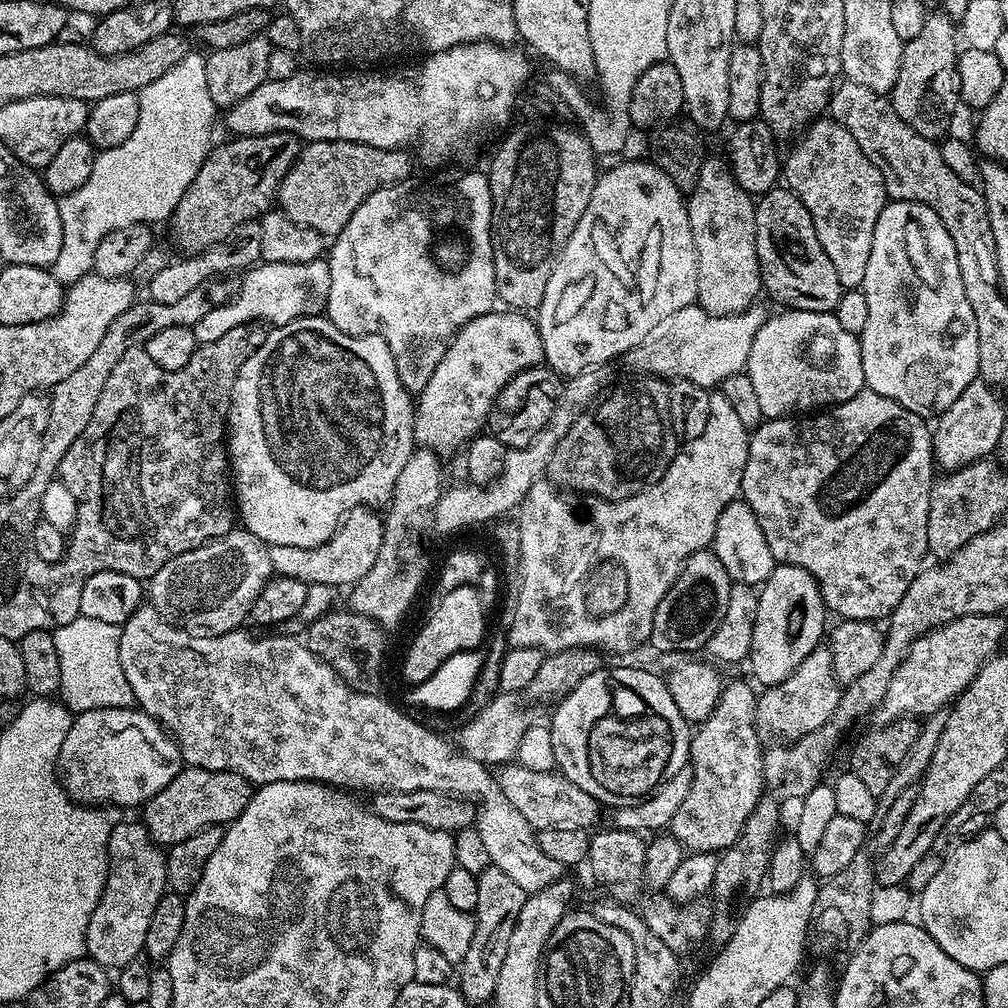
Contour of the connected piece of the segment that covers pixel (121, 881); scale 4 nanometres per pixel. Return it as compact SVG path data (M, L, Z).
M121 822L114 826L108 843L106 886L86 926L87 959L98 962L106 970L119 970L137 959L144 951L154 906L158 906L167 888L165 849L152 841L143 823Z

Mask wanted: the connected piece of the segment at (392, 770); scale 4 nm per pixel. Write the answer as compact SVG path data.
M141 606L134 610L134 614L130 614L130 618L120 628L120 645L118 646L118 658L122 662L122 674L126 674L126 682L130 682L130 690L132 691L133 701L138 705L140 711L146 713L150 718L154 718L162 727L168 731L168 735L176 741L176 744L180 747L180 758L185 765L194 768L205 768L206 770L214 770L215 772L233 772L234 774L242 774L242 778L246 778L253 786L259 786L262 784L269 784L270 782L294 782L295 780L311 780L317 784L326 784L329 786L335 786L340 790L353 790L352 788L372 788L373 793L378 792L409 792L410 790L438 790L442 794L450 794L451 796L463 796L464 799L473 801L476 806L476 823L475 828L478 830L478 834L482 834L482 842L486 846L486 850L490 854L490 865L491 867L502 870L502 874L509 876L511 880L518 886L522 886L522 890L529 894L542 890L546 886L550 886L555 880L561 879L565 875L565 865L554 862L554 858L549 858L542 851L542 846L538 846L536 837L538 835L537 829L530 826L530 822L526 822L526 818L522 818L522 814L518 814L518 810L514 810L514 806L510 802L510 798L506 798L506 794L502 794L500 789L500 781L494 775L493 769L489 765L478 762L474 758L470 758L465 752L460 751L459 747L455 743L452 744L448 740L443 740L436 732L431 732L424 724L419 724L416 720L411 720L404 712L399 712L394 705L388 700L383 700L383 695L380 694L362 694L361 692L355 692L351 686L345 682L343 678L337 672L331 668L326 662L322 662L312 653L307 646L307 643L295 640L292 636L247 636L244 630L237 630L234 632L222 632L219 634L193 634L191 631L183 628L177 628L174 624L169 624L167 620L162 618L162 614L158 614L158 610L151 606Z

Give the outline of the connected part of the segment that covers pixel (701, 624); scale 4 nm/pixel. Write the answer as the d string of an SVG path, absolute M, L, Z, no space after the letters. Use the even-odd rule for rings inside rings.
M711 550L695 552L686 558L674 586L658 602L658 610L654 610L654 626L652 627L651 647L657 648L657 653L678 652L681 654L696 654L707 649L710 634L718 630L722 622L722 614L726 614L726 605L730 599L730 590L734 581L718 562L716 553Z

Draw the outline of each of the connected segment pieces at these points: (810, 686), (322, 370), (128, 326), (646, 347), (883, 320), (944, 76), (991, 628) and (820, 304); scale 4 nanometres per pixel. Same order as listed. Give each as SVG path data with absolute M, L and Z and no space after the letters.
M826 646L814 649L786 678L786 682L764 688L756 698L756 733L764 742L791 742L818 730L838 710L842 685L836 679L832 655Z
M323 315L319 316L303 316L289 324L281 324L273 327L268 333L266 342L262 342L262 346L258 346L258 350L254 350L254 354L250 354L250 358L246 358L246 362L238 370L236 381L234 382L234 390L230 398L230 406L228 407L228 423L227 423L227 453L230 457L230 476L234 481L234 504L238 509L238 520L243 527L247 528L250 534L254 534L263 544L269 546L318 546L322 542L326 542L332 535L336 533L340 526L341 520L348 515L350 510L361 506L381 506L387 505L392 499L392 491L394 490L394 482L398 482L398 474L402 474L402 466L406 466L406 462L410 459L414 451L414 441L412 439L412 427L414 426L414 400L413 397L404 389L402 382L398 378L398 366L394 366L394 354L390 354L390 346L386 346L386 342L377 336L351 336L342 330L338 330L338 326L334 326Z
M236 274L226 276L216 276L212 280L202 282L202 286L195 288L191 294L183 296L179 302L154 302L145 299L141 302L133 303L131 308L127 308L114 322L110 322L110 330L102 334L102 342L98 342L94 354L78 366L78 370L72 371L67 378L62 378L48 396L48 409L50 418L46 422L46 434L42 434L42 450L38 453L38 466L44 468L47 476L59 473L60 463L74 440L86 429L86 424L90 421L90 416L94 413L94 408L98 405L98 400L105 389L106 382L109 381L110 374L113 373L114 366L118 365L126 350L131 347L143 346L147 340L154 338L158 330L166 330L166 326L186 326L195 328L198 322L202 322L205 314L210 314L210 310L218 310L218 306L226 306L240 292L241 277Z
M757 302L751 304L746 310L725 316L710 314L697 303L686 306L666 318L662 318L662 322L658 322L658 326L654 326L654 330L650 330L650 334L646 334L646 338L642 338L642 342L638 342L638 346L634 346L629 352L624 353L623 363L628 363L636 371L636 374L659 376L668 382L685 380L694 382L694 386L702 386L709 390L715 389L726 378L730 378L730 374L738 374L747 369L750 346L754 342L754 336L758 334L758 330L770 317L769 310L764 309L762 305L763 303Z
M892 200L885 204L882 214L878 214L878 226L874 226L874 246L870 246L870 262L866 265L866 278L862 290L866 294L869 306L866 326L859 334L860 349L862 350L862 374L867 388L874 394L882 394L882 398L890 398L906 410L925 418L935 418L945 412L970 386L970 382L980 376L978 366L978 322L974 322L974 310L970 310L970 301L966 298L966 290L962 286L962 274L958 270L958 254L954 250L954 242L950 234L946 234L946 226L942 226L942 218L930 210L930 206L919 204L913 200Z
M939 10L929 11L926 26L918 38L904 41L902 66L898 70L898 82L894 82L890 99L898 118L906 122L918 134L927 140L936 140L949 135L952 115L958 105L958 77L956 61L958 59L958 28L953 17Z
M1000 614L963 616L919 636L894 672L894 678L890 678L890 690L886 690L886 698L876 707L875 723L925 718L947 709L974 682L981 666L1000 651L1005 643L1004 619Z
M777 186L763 193L755 206L756 249L763 291L792 310L835 313L846 289L838 282L838 273L826 250L822 250L818 234L814 234L814 222L806 206L802 206L787 186Z

